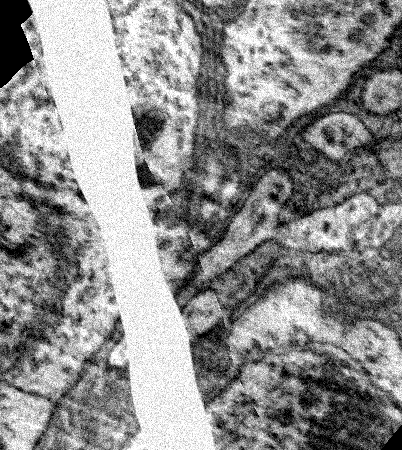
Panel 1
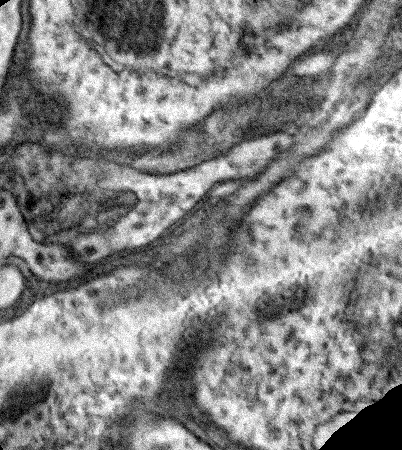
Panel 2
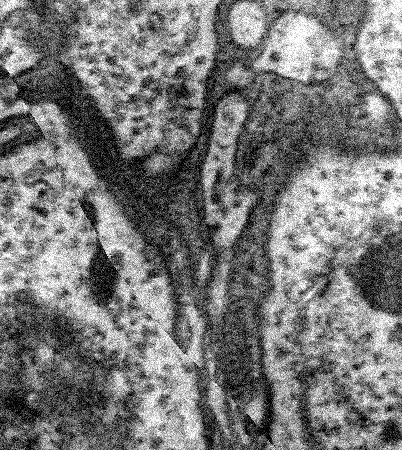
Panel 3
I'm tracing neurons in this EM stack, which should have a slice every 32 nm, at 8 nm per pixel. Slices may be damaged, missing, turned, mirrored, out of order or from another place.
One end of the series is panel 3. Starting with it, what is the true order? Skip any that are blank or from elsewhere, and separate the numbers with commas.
3, 2, 1

